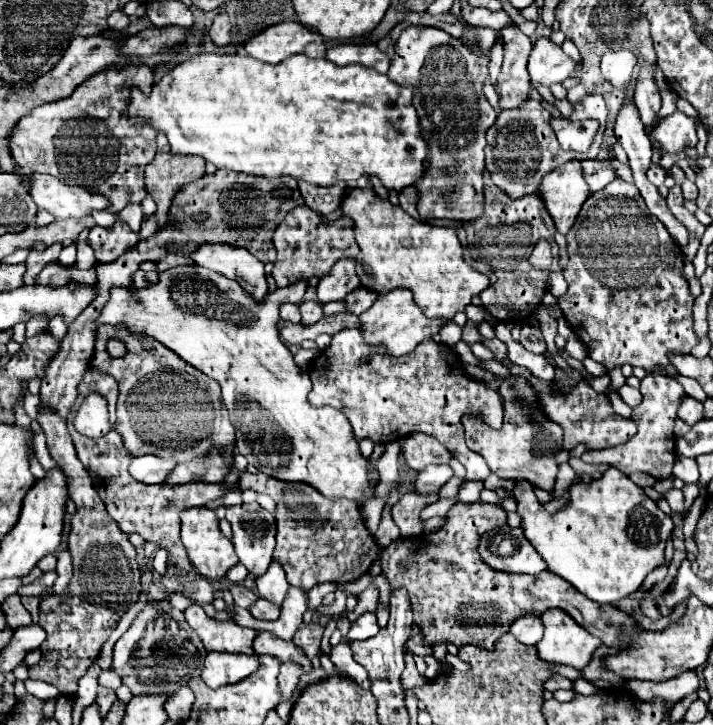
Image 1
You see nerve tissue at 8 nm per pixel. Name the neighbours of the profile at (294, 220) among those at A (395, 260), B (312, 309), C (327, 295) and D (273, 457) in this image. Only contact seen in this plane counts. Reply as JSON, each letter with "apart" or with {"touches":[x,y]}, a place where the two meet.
{"A":{"touches":[354,234]},"B":"apart","C":{"touches":[335,262]},"D":{"touches":[293,283]}}

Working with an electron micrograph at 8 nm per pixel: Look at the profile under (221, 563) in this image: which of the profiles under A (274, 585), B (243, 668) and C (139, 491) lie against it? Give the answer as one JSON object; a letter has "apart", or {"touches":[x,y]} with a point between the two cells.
{"A":"apart","B":"apart","C":{"touches":[190,508]}}

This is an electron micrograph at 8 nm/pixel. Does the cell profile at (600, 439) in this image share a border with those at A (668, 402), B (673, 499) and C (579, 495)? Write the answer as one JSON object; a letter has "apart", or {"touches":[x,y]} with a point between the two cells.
{"A":{"touches":[618,444]},"B":"apart","C":"apart"}

